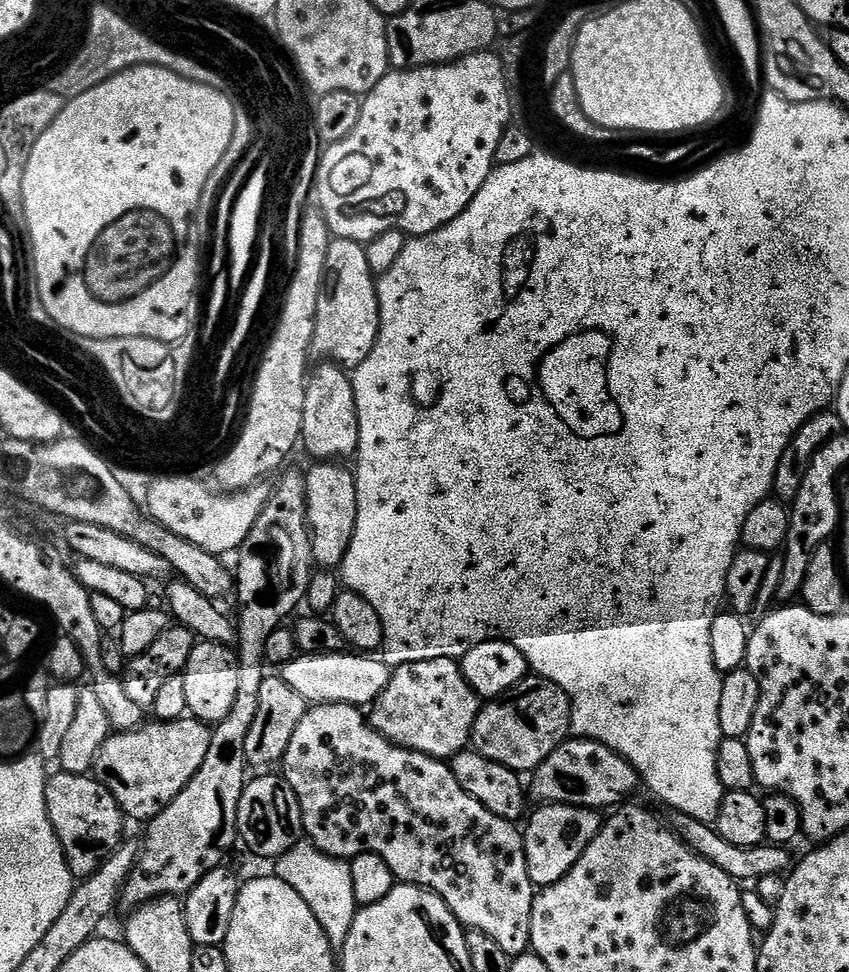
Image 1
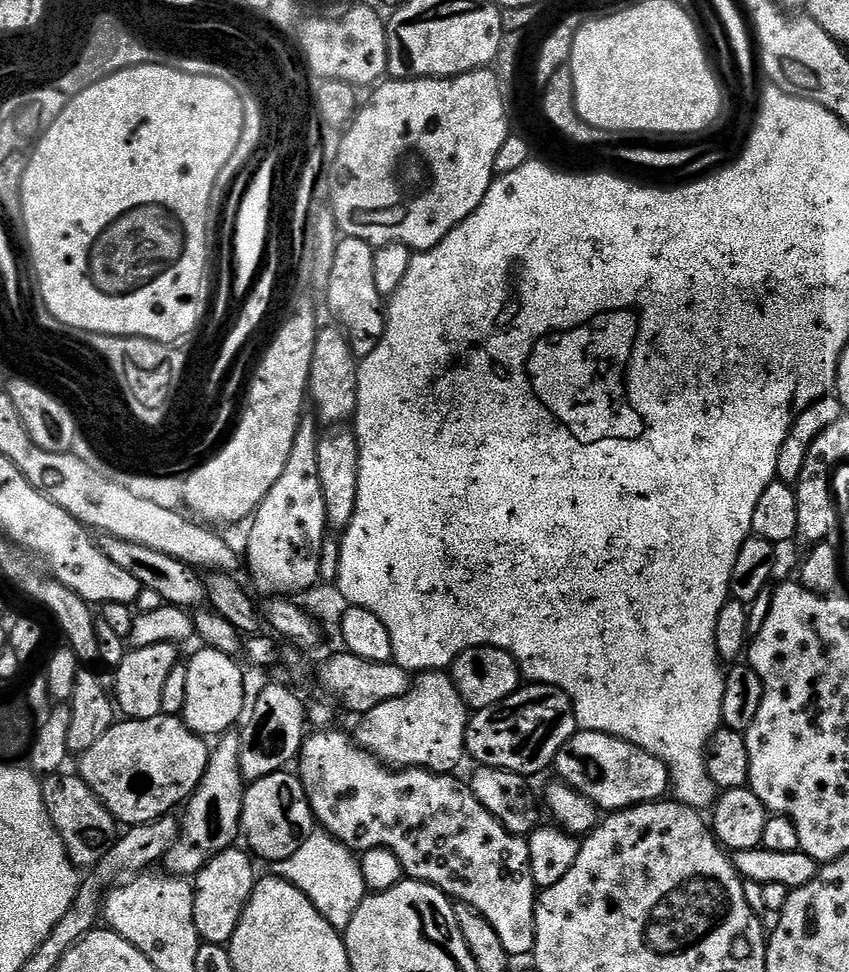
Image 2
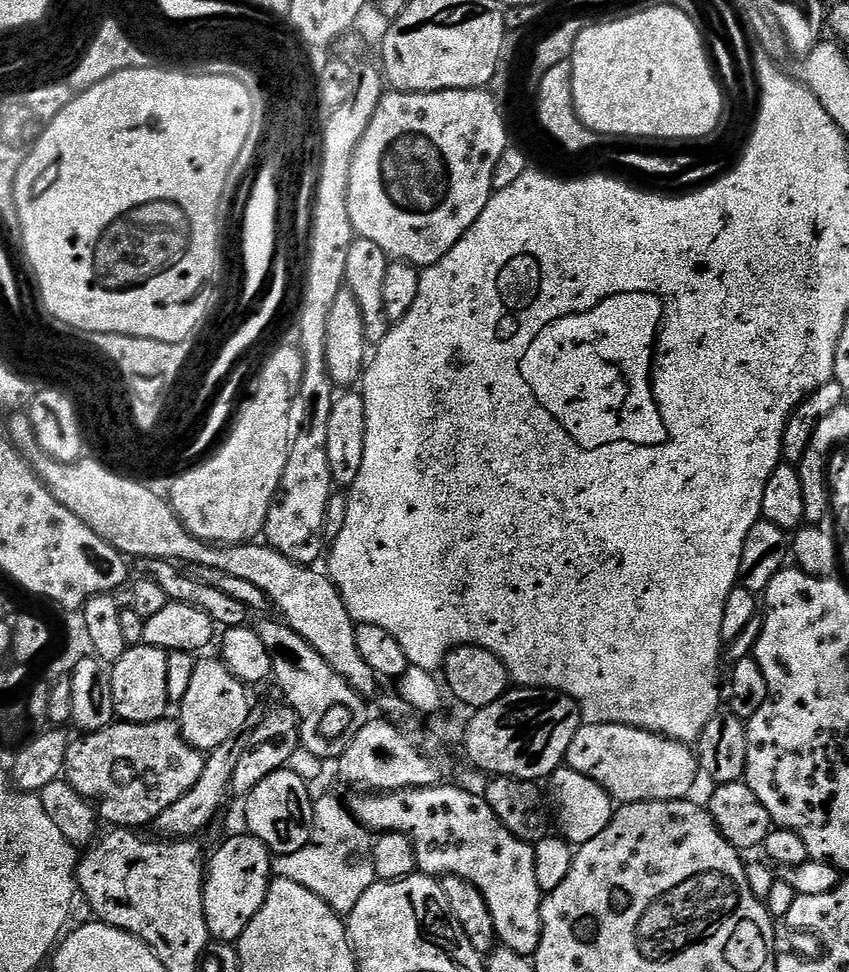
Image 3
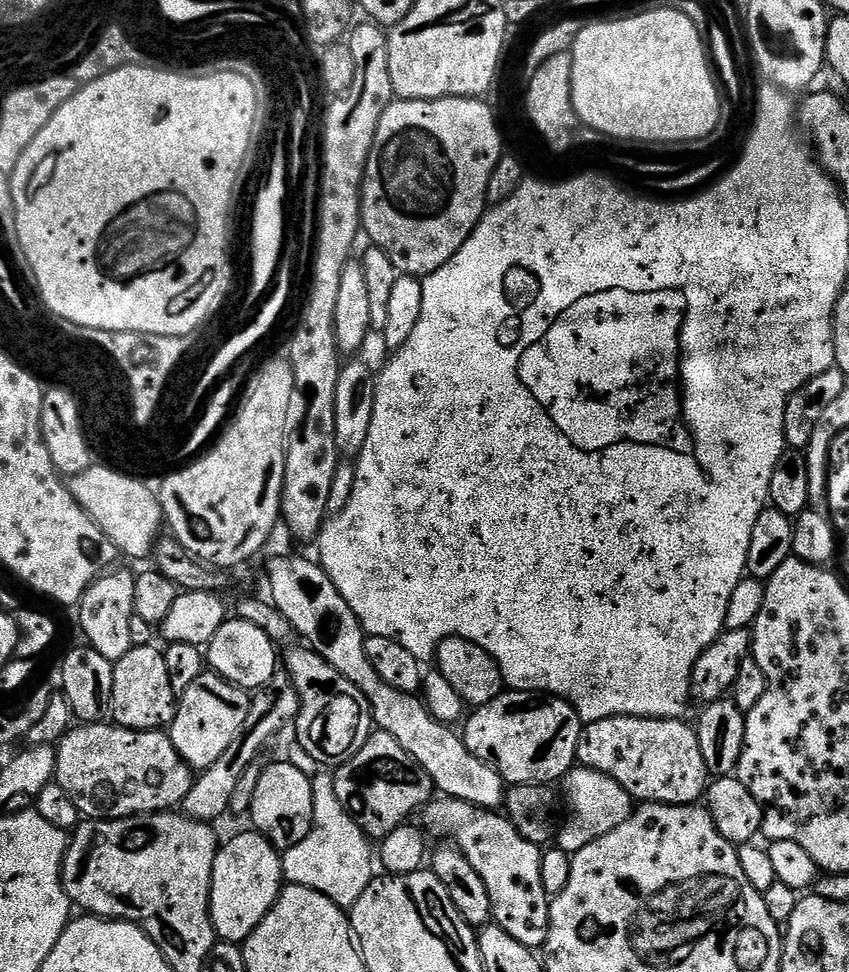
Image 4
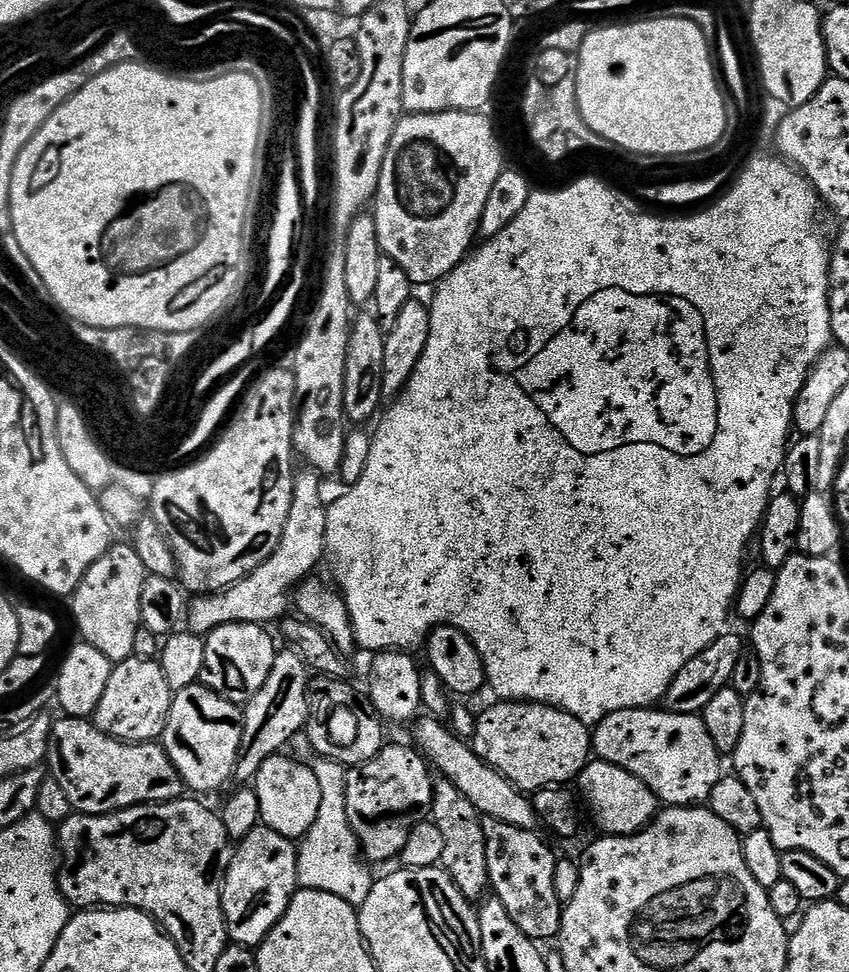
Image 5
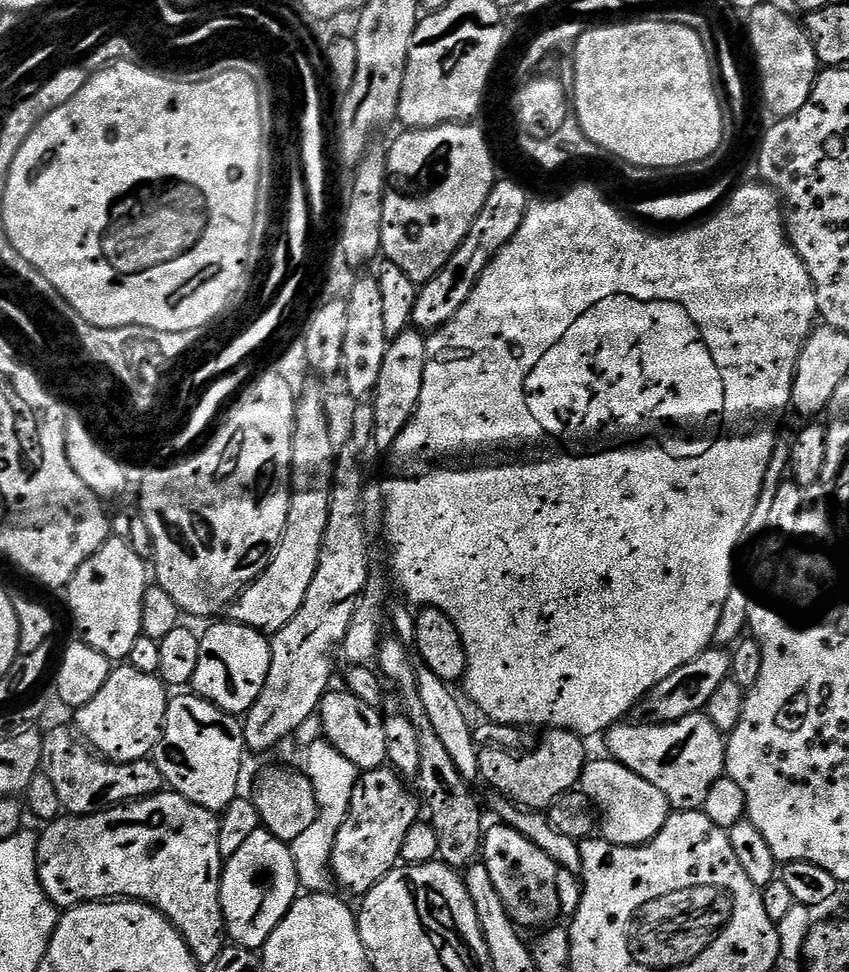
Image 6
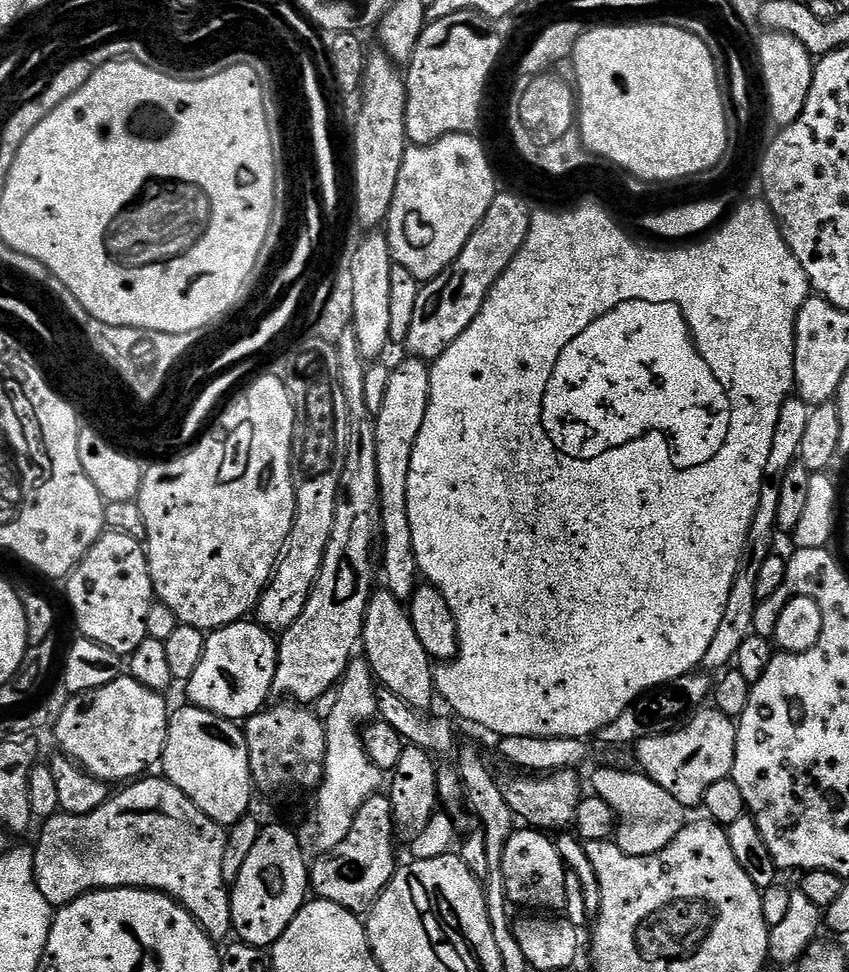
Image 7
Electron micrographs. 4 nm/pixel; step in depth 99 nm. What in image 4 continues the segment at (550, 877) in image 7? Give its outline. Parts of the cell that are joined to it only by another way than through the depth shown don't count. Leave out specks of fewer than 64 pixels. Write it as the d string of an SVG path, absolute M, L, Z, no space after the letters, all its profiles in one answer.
M452 796L433 798L422 809L423 816L423 827L429 833L432 831L436 836L445 836L448 839L445 841L459 848L466 862L478 870L478 878L486 882L486 890L490 894L492 920L499 928L506 930L510 938L518 938L522 946L543 949L548 937L550 898L542 886L541 845L522 838L522 834L518 834L516 827L508 821L507 815L455 800Z

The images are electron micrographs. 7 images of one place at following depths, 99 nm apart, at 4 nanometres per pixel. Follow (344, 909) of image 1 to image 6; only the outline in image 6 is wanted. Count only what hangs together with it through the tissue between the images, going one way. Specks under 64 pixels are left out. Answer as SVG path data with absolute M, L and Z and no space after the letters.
M321 738L306 749L308 768L306 775L313 784L317 798L317 816L313 825L294 842L296 869L301 889L313 892L328 892L334 877L330 871L332 850L340 833L340 827L346 822L346 814L350 810L350 798L358 779L358 769L350 758L343 756L327 738Z

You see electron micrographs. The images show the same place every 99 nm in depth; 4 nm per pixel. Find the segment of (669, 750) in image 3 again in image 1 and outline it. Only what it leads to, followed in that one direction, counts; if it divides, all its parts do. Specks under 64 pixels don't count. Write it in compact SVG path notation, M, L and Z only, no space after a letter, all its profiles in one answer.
M569 738L559 744L550 758L546 758L546 762L542 762L536 769L531 780L531 795L533 792L544 804L569 804L575 808L593 810L612 810L623 805L627 801L624 799L635 790L636 784L638 788L641 783L634 766L610 750L610 746L602 746L602 742L597 740L579 738Z

